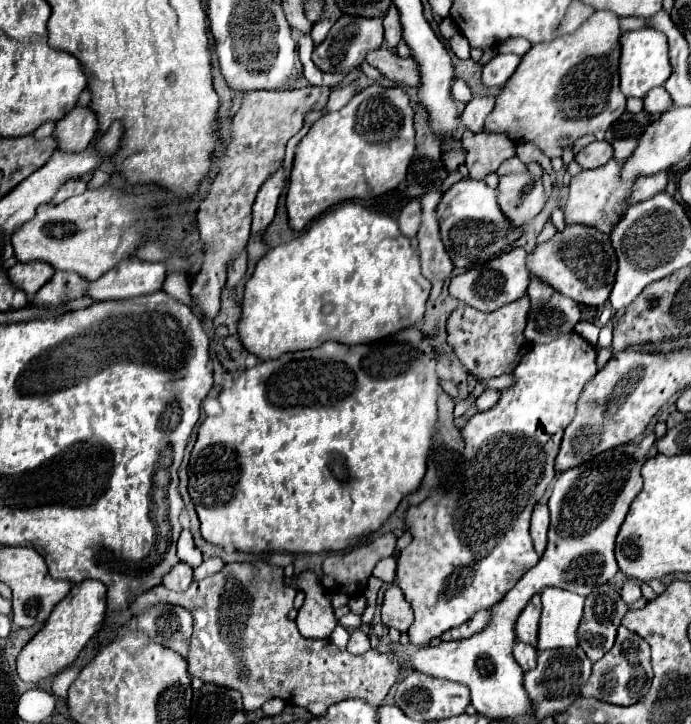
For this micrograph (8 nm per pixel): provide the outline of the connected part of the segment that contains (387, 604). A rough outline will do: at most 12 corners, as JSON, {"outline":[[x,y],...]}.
{"outline":[[386,590],[382,622],[406,632],[414,620],[402,590]]}

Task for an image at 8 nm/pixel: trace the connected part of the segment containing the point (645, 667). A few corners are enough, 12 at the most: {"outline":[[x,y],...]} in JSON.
{"outline":[[620,626],[582,694],[632,706],[652,684],[648,644]]}

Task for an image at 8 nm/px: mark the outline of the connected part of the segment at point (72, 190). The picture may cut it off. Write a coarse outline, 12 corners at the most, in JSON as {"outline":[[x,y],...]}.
{"outline":[[68,180],[50,204],[60,204],[86,190],[84,180]]}

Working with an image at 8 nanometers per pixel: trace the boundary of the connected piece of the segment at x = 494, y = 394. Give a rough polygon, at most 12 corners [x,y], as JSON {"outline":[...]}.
{"outline":[[487,390],[475,401],[479,411],[492,408],[500,391]]}

